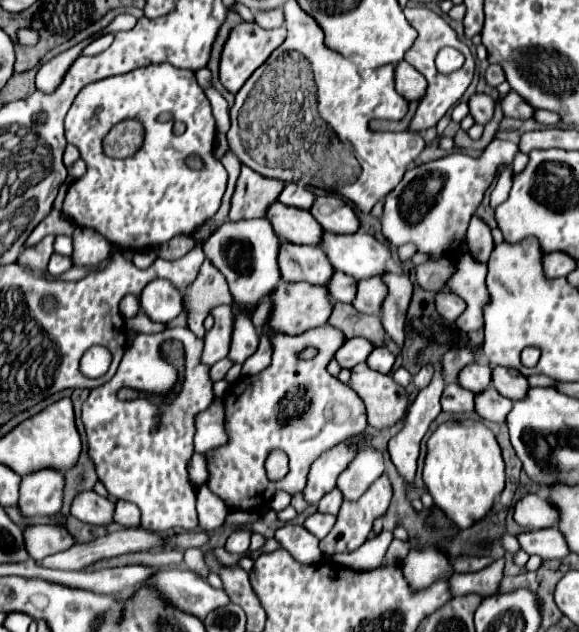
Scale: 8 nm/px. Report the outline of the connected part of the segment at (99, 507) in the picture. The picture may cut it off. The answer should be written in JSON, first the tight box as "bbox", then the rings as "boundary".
{"bbox":[71,492,115,526],"boundary":[[[81,492],[75,496],[71,504],[71,516],[93,526],[113,524],[113,514],[115,514],[115,504],[99,496],[97,492]]]}

